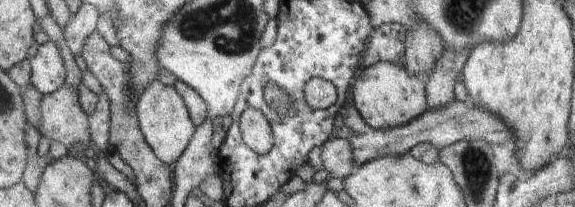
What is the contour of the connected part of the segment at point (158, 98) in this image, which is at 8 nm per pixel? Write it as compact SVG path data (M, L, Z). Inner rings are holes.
M160 80L152 81L149 87L137 98L137 115L141 122L142 132L149 145L153 147L158 158L166 164L172 164L189 148L190 141L197 133L197 126L186 106L185 98L174 86L162 84Z

